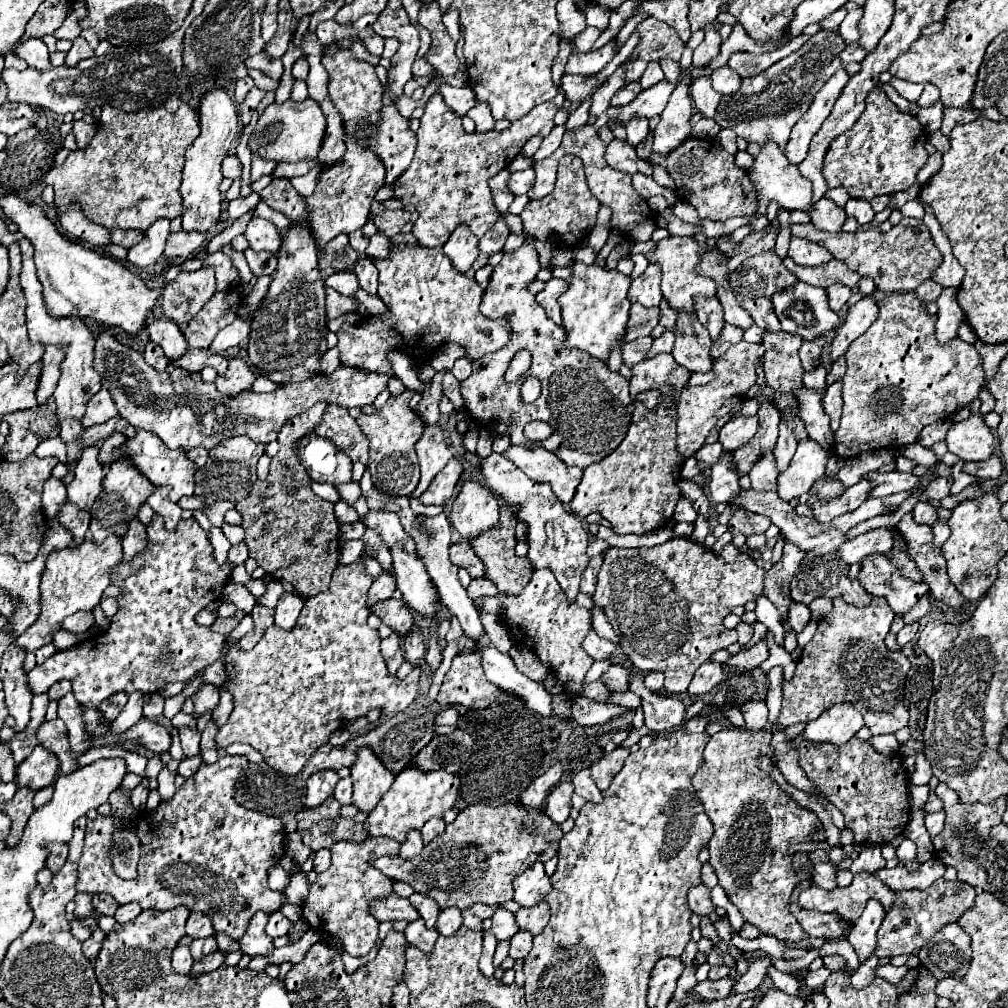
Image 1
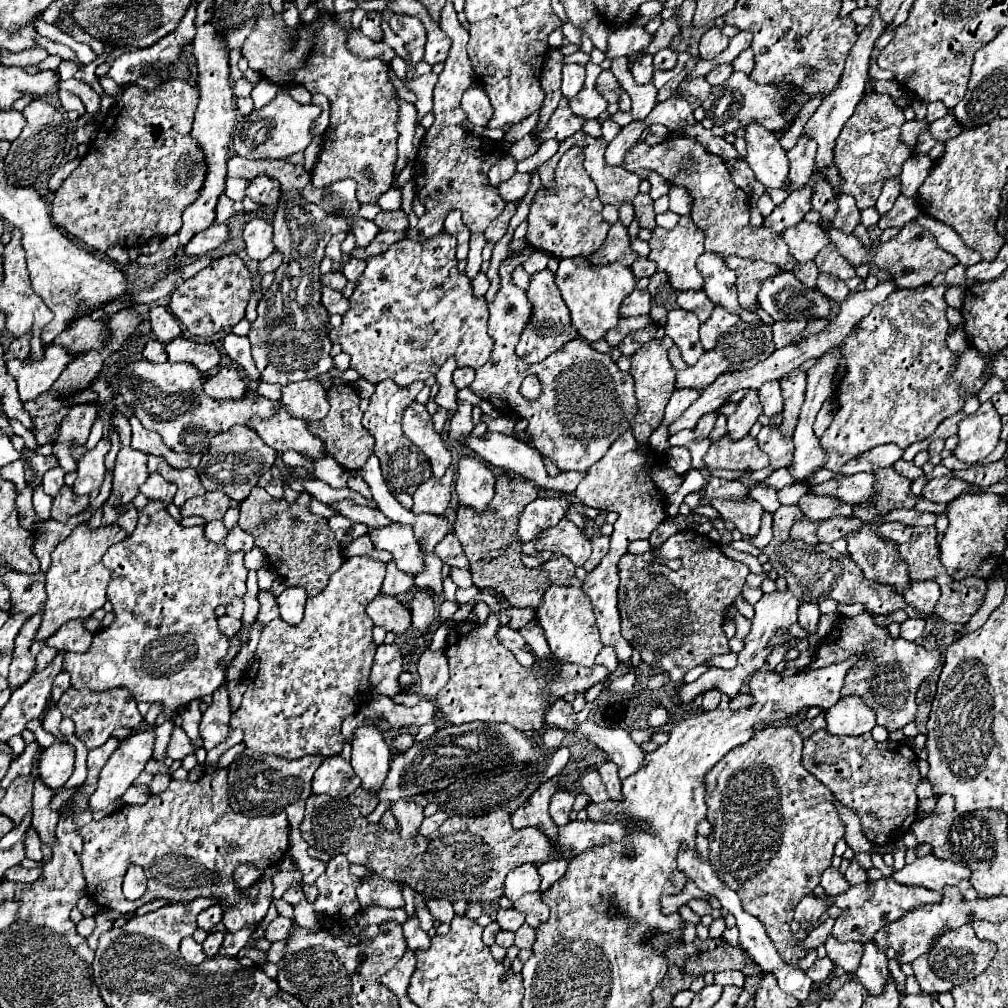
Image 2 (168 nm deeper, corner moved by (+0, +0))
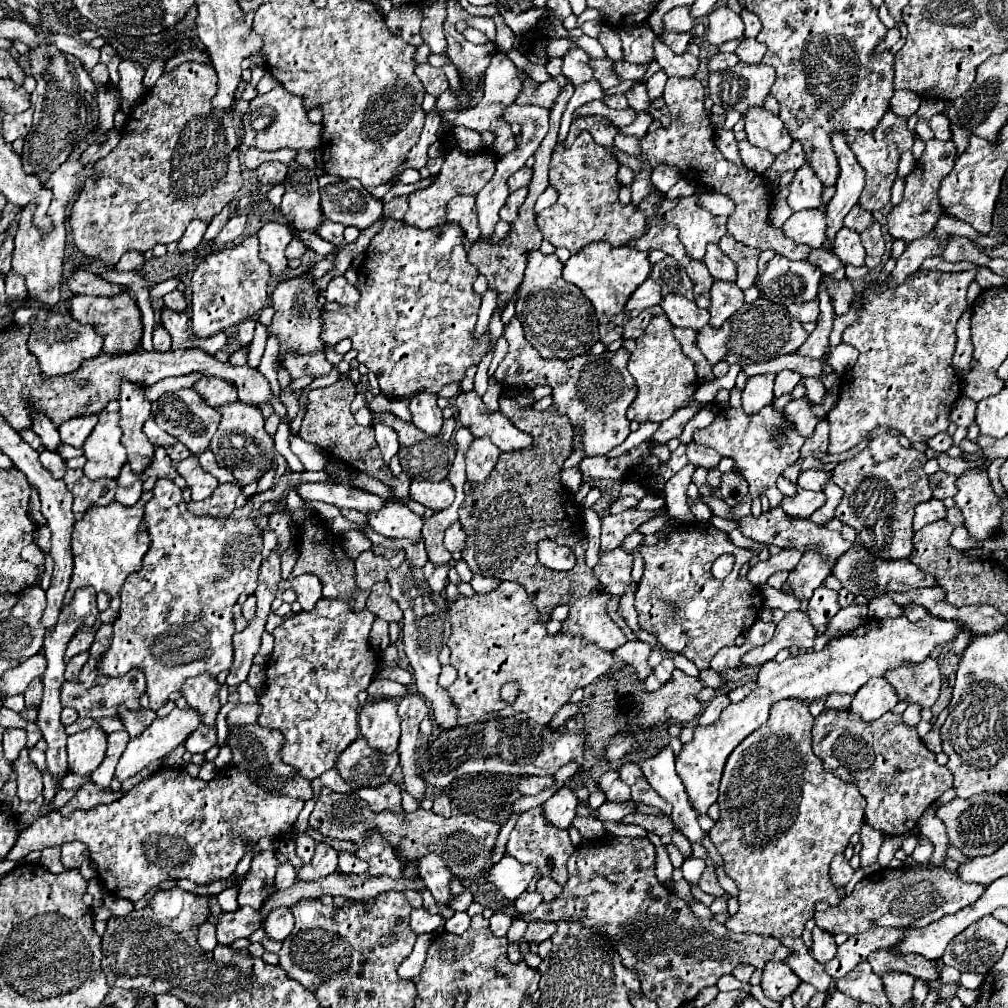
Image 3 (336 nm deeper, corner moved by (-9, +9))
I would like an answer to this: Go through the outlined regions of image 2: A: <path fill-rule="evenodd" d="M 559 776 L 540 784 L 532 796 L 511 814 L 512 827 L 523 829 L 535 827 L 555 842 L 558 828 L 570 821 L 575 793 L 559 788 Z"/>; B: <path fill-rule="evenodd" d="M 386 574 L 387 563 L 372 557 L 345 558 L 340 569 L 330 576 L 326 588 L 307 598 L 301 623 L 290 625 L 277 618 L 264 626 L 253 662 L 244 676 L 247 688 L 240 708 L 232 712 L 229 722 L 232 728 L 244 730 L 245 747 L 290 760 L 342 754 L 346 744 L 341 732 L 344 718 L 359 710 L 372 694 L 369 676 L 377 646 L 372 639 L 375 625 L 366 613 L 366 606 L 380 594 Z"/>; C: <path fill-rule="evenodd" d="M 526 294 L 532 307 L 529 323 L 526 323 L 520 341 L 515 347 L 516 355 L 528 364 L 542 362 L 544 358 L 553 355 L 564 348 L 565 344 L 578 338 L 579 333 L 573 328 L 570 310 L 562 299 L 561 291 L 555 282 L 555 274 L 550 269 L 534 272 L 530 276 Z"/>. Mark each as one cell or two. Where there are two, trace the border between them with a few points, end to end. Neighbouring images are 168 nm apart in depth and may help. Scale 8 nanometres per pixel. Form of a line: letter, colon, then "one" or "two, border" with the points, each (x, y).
A: two, border (560, 789), (550, 797), (548, 805), (549, 817), (557, 829)
B: one
C: one

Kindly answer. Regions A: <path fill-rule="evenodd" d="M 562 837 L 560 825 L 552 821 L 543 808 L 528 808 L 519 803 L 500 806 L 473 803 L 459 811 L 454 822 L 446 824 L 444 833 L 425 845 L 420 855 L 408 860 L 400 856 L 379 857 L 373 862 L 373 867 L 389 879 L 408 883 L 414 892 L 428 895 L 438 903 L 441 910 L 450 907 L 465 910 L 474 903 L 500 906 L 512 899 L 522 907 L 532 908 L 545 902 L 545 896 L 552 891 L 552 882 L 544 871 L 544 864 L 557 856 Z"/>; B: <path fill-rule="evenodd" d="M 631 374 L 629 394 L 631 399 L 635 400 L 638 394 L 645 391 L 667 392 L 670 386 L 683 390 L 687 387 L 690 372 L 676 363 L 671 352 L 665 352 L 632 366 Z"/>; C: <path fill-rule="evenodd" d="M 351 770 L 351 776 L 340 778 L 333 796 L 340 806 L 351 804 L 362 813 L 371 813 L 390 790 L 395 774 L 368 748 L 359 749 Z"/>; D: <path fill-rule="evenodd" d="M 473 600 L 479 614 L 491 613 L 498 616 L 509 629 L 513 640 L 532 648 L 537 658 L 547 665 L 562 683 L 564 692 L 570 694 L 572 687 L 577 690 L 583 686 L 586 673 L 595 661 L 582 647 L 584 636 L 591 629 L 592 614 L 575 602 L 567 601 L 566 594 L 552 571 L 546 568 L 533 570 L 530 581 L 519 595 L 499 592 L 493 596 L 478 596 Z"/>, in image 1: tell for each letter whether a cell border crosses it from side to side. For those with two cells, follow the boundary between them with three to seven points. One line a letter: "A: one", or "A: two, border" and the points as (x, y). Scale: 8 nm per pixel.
A: two, border (544, 863), (540, 861), (533, 862), (512, 880), (513, 898)
B: one
C: two, border (351, 776), (352, 790), (351, 804)
D: one

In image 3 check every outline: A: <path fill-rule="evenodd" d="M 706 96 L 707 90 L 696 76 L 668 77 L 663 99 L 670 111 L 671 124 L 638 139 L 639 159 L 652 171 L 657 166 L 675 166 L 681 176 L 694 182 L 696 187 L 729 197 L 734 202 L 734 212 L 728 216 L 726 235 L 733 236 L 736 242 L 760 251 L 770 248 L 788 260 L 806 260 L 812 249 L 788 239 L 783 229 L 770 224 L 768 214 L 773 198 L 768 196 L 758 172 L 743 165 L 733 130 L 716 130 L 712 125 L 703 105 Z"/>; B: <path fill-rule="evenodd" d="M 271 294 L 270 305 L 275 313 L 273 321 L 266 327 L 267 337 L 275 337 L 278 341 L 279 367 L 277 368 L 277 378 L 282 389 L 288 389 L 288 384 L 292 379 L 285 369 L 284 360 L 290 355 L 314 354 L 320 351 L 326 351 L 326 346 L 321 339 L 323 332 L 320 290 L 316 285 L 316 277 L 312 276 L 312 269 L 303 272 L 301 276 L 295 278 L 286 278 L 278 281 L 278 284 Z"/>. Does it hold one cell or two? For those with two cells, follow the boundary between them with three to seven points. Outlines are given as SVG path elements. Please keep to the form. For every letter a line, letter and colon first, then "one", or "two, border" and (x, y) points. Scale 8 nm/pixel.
A: two, border (717, 130), (714, 139), (716, 147), (724, 157), (736, 165), (744, 166)
B: one

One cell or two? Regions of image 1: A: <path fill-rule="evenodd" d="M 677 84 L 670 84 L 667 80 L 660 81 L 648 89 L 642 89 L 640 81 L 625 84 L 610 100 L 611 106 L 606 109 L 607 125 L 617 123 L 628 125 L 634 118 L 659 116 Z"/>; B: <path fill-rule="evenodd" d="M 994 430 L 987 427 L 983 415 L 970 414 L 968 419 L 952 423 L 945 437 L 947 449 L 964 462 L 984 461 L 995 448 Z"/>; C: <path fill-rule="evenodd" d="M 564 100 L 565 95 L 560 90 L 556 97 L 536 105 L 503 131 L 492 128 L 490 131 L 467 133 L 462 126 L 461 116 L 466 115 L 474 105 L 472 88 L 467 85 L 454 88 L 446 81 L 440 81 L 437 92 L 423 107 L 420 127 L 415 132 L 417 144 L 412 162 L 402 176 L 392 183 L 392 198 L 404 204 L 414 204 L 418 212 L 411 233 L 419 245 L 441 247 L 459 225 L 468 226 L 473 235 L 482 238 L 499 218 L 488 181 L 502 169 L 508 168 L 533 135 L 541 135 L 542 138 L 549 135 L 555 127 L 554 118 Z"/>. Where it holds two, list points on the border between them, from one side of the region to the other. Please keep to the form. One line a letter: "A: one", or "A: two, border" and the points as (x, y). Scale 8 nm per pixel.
A: two, border (642, 89), (625, 104), (611, 106)
B: one
C: two, border (437, 91), (443, 101), (460, 116)

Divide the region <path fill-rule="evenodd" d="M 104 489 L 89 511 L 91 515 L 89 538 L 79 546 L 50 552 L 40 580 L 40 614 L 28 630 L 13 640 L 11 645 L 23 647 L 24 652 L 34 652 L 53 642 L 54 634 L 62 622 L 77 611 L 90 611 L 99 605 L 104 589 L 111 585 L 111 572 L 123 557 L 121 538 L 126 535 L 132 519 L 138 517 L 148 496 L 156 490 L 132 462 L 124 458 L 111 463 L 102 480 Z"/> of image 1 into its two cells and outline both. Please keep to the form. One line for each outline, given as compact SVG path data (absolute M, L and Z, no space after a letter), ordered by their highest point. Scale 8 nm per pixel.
M124 458L111 463L109 470L105 472L102 486L104 486L102 493L99 498L96 498L95 504L89 511L91 519L88 535L96 544L104 542L112 535L116 535L116 538L123 538L128 531L130 521L138 517L140 508L148 500L148 496L157 489L136 470L132 462L125 461Z
M116 535L96 544L90 538L79 546L50 552L40 580L40 614L28 630L13 640L11 645L23 647L24 652L34 652L53 642L54 634L62 622L77 611L90 611L99 605L104 589L111 585L111 572L123 557L121 538Z

